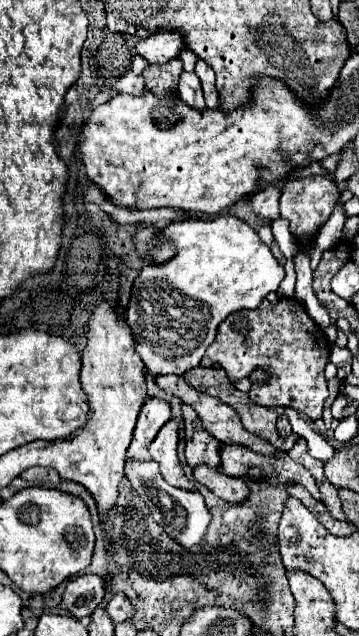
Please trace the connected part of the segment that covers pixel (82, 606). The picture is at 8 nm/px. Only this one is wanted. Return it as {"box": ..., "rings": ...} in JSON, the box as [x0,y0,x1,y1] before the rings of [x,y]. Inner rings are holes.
{"box":[62,572,106,618],"rings":[[[90,572],[80,574],[72,582],[68,582],[64,596],[62,596],[62,604],[76,618],[90,616],[102,604],[104,596],[106,596],[104,588],[106,588],[106,584],[100,576],[90,574]]]}

